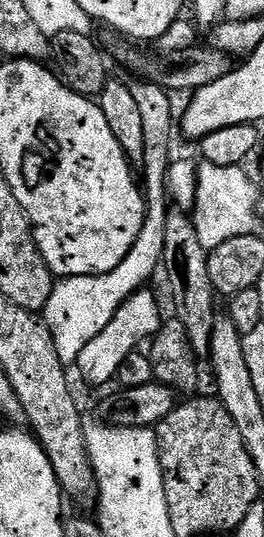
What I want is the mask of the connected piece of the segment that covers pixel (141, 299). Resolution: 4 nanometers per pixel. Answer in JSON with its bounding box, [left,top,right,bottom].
[74,287,162,385]

